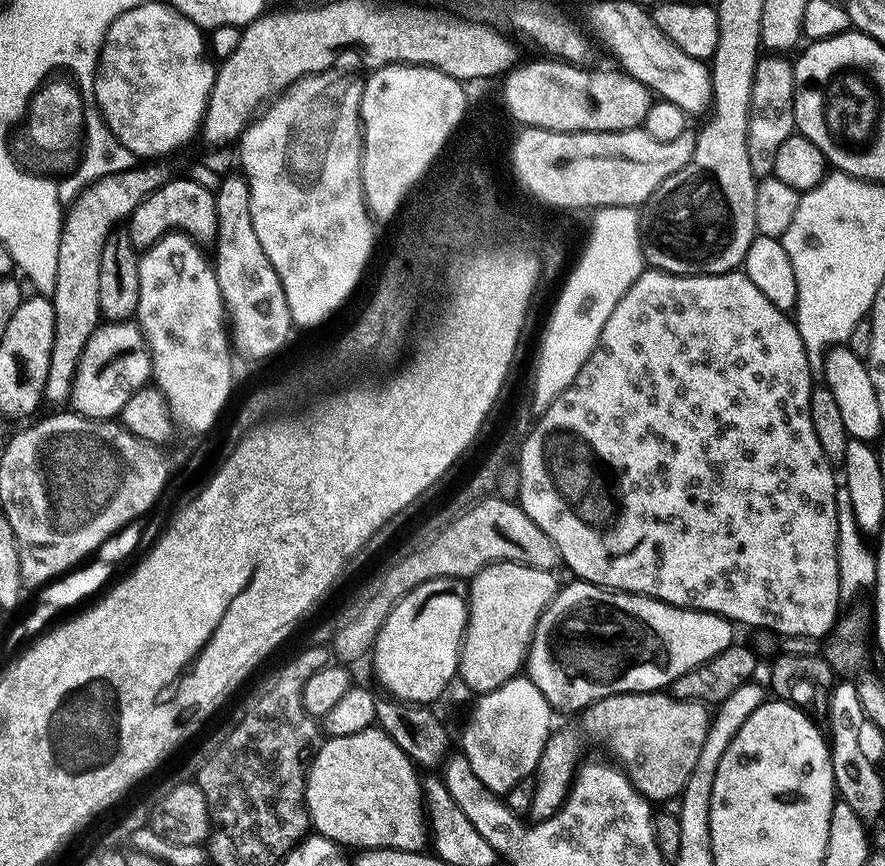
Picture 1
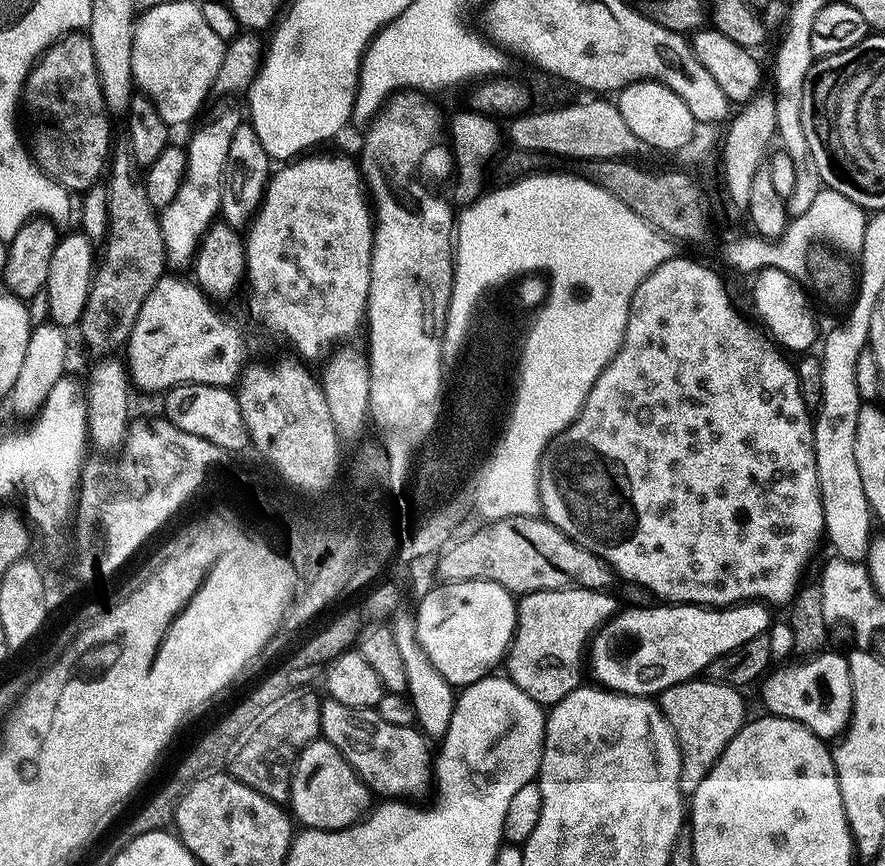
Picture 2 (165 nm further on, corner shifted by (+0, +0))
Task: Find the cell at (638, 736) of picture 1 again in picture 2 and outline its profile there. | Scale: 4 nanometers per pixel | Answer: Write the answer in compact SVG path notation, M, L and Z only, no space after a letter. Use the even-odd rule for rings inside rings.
M697 678L674 686L659 697L658 703L670 726L676 731L676 741L680 743L680 754L684 757L680 790L685 797L696 795L698 786L706 782L710 770L714 770L728 749L728 743L744 727L744 700L740 696L743 695L731 684L717 684L715 680Z

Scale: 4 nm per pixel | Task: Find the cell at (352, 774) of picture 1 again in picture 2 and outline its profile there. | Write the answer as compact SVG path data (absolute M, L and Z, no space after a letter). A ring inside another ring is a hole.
M316 740L294 765L290 812L299 823L300 820L304 823L305 829L314 832L341 832L344 828L353 828L365 819L369 811L368 796L368 785L345 762L342 754L329 740Z

